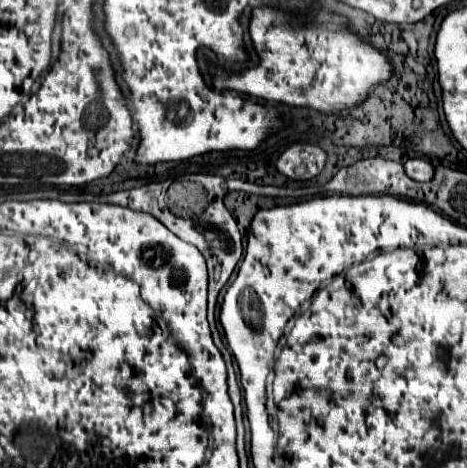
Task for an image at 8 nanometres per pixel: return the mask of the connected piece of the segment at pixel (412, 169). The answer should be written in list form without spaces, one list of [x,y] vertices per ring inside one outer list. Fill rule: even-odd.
[[[415,158],[415,160],[405,162],[405,172],[407,172],[407,176],[411,176],[417,182],[431,182],[435,168],[429,162]]]

